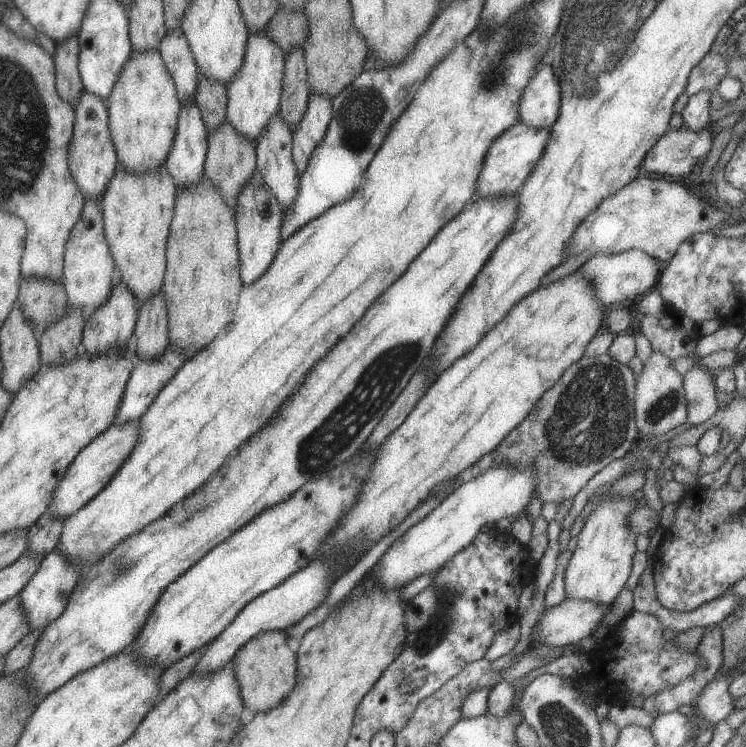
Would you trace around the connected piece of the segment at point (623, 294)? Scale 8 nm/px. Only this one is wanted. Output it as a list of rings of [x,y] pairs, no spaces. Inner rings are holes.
[[[633,249],[623,251],[617,254],[597,254],[591,256],[581,268],[578,268],[579,274],[585,276],[593,286],[597,302],[603,306],[609,304],[627,304],[633,305],[638,298],[647,294],[656,287],[656,280],[659,274],[659,260],[647,256],[645,252]]]

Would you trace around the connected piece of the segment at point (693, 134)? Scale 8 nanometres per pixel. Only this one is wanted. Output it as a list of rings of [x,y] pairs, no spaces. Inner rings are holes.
[[[685,126],[667,129],[641,160],[641,170],[644,168],[647,174],[669,174],[685,180],[692,166],[702,165],[707,160],[713,137],[714,134],[705,128],[699,132]]]

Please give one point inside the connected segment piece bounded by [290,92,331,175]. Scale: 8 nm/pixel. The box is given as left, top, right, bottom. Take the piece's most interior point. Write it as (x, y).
(307, 134)

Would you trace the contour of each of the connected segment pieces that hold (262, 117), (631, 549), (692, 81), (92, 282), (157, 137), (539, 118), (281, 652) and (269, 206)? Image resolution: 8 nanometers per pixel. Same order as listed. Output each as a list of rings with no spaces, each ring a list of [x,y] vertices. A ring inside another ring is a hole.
[[[265,30],[247,32],[243,64],[226,84],[226,118],[241,136],[257,140],[263,134],[269,118],[278,114],[284,60],[283,50],[265,34]]]
[[[632,494],[607,496],[600,500],[587,516],[564,572],[563,582],[567,598],[589,600],[608,607],[619,594],[619,590],[625,587],[632,567],[633,554],[637,552],[637,534],[631,534],[627,530],[627,516],[635,512],[635,504]]]
[[[707,52],[688,74],[685,94],[691,96],[701,90],[715,91],[721,78],[727,74],[727,60],[719,54]]]
[[[82,198],[82,201],[79,220],[71,228],[71,232],[65,240],[61,280],[69,308],[81,308],[85,313],[89,313],[105,302],[113,279],[116,277],[116,269],[103,234],[100,200],[97,198]]]
[[[158,48],[143,50],[143,52],[131,50],[129,60],[123,62],[121,72],[117,74],[117,82],[113,84],[105,102],[111,142],[115,148],[119,167],[127,172],[147,174],[147,172],[155,170],[157,166],[164,164],[165,158],[171,150],[171,142],[174,142],[175,124],[177,124],[177,114],[181,110],[181,103],[177,98],[173,80],[161,60]]]
[[[550,64],[541,66],[521,90],[517,104],[517,120],[531,128],[549,129],[559,114],[559,80]]]
[[[284,631],[260,632],[232,656],[234,678],[239,684],[243,706],[253,713],[275,708],[295,686],[296,653]]]
[[[255,170],[245,182],[235,200],[234,219],[236,228],[236,245],[239,259],[240,279],[244,285],[251,284],[267,270],[281,242],[281,218],[283,208],[273,196],[273,192]]]

